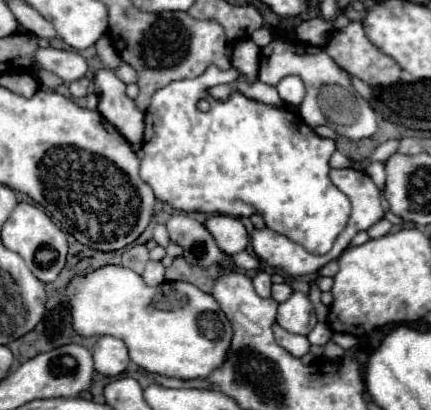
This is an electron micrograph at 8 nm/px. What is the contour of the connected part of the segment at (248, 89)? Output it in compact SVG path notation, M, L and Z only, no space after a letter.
M240 76L240 78L234 82L234 90L242 92L244 96L254 98L254 100L258 100L258 102L270 104L270 106L278 106L278 108L282 108L282 106L284 106L284 102L282 102L282 100L280 100L280 96L278 96L278 90L276 90L274 86L262 84L260 80L256 80L254 84L248 84L248 82Z

